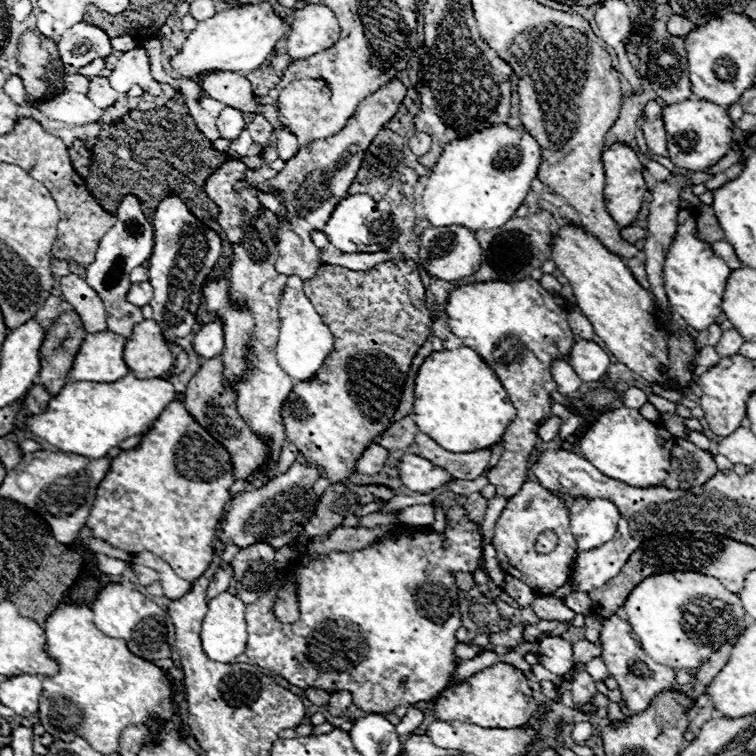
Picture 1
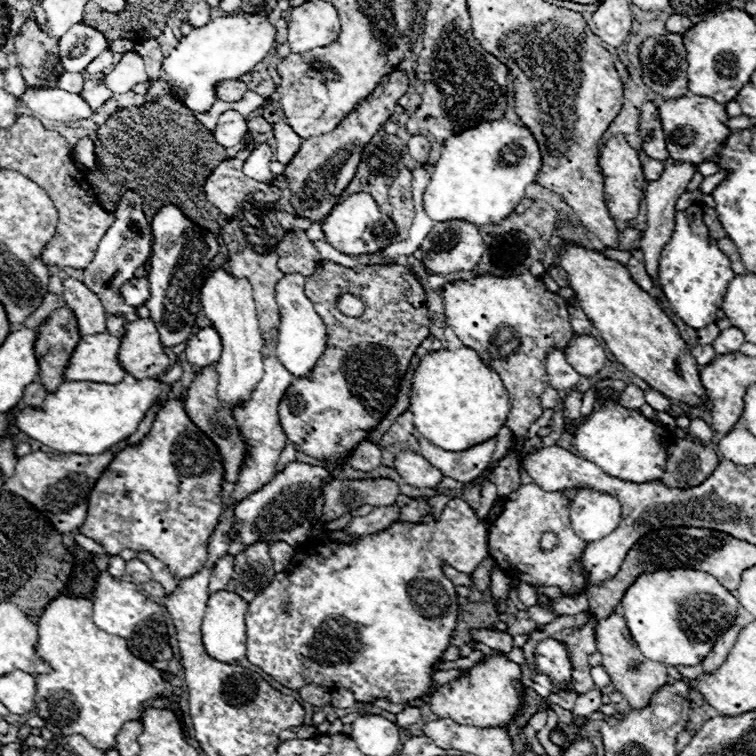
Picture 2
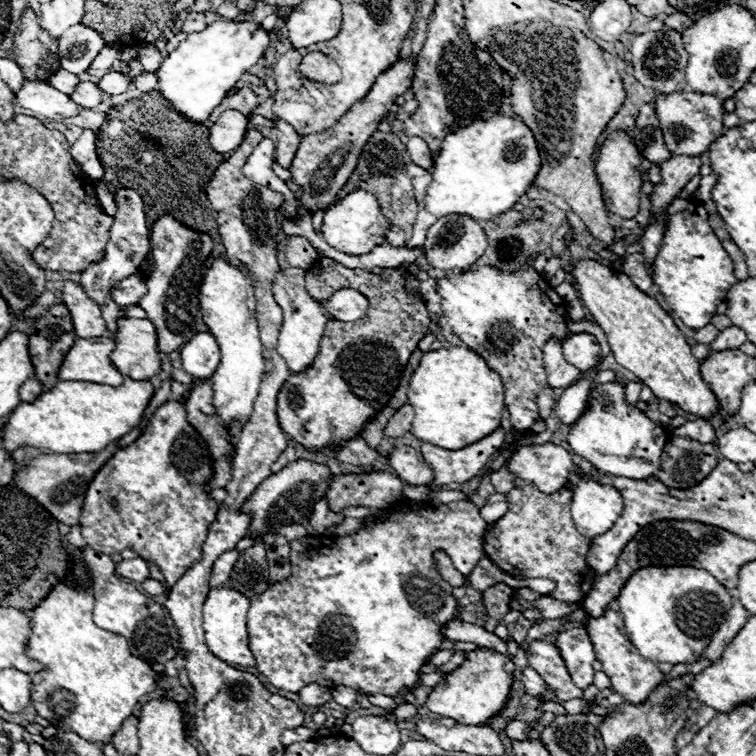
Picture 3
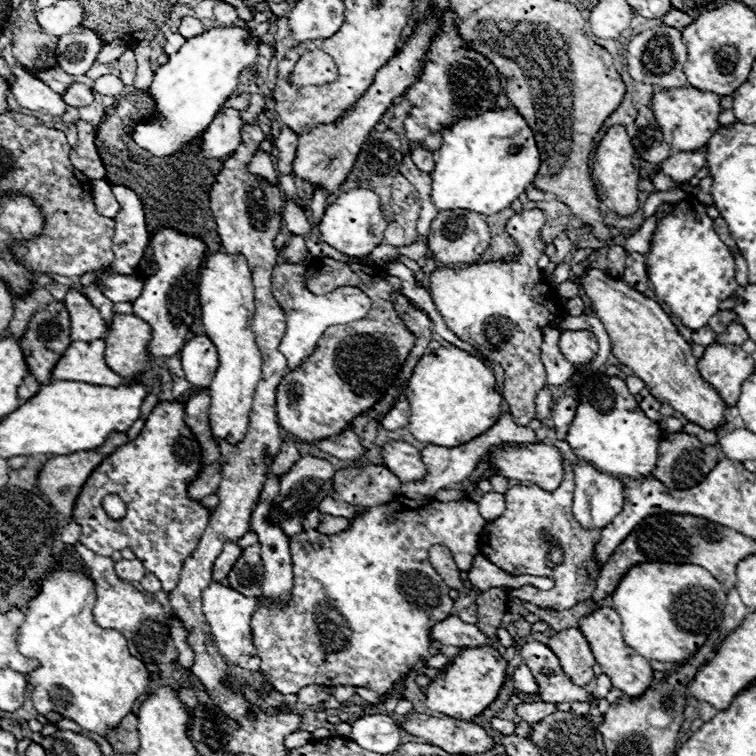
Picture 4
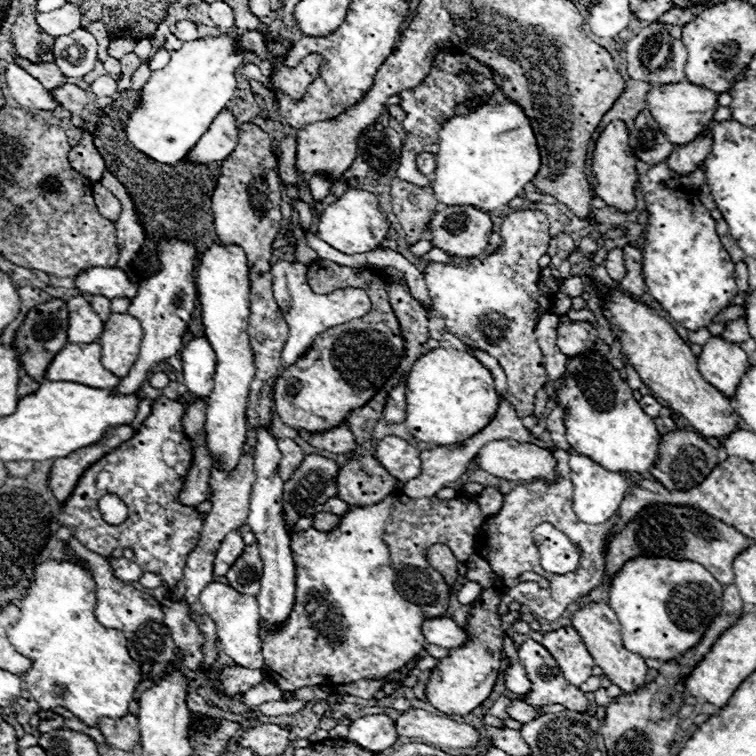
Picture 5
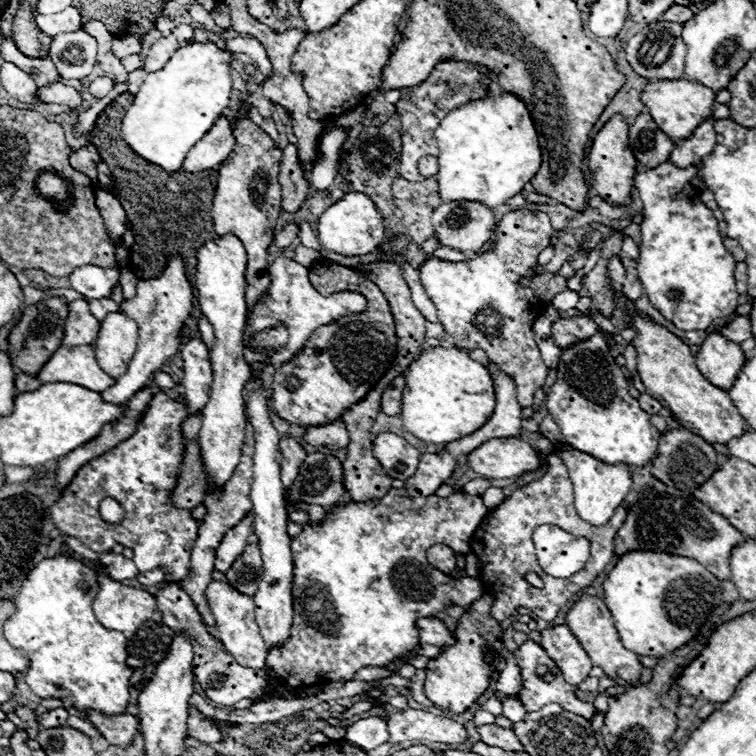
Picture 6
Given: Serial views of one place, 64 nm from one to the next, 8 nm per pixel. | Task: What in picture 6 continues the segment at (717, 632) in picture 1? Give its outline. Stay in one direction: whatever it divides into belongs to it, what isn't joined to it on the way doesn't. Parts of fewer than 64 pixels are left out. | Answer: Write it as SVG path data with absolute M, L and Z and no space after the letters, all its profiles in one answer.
M628 552L612 568L604 580L604 602L616 620L616 628L624 648L638 656L662 658L694 640L698 630L706 624L710 614L722 604L720 580L712 576L702 564L684 556L670 556L664 552Z

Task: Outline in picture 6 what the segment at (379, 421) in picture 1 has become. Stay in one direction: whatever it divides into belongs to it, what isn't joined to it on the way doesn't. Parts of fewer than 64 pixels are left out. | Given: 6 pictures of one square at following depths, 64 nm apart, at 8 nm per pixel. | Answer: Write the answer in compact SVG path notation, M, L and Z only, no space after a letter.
M316 260L308 268L310 284L322 296L340 290L356 290L366 296L368 308L362 314L346 316L334 324L320 326L306 342L306 346L276 374L272 382L272 408L276 414L296 426L324 426L340 420L350 404L364 400L376 386L380 376L396 360L396 324L384 292L360 272L338 266L328 260Z

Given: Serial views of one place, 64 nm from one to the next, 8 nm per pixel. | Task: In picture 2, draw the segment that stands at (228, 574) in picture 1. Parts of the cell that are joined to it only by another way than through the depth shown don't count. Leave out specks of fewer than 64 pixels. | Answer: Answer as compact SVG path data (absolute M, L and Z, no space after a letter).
M226 554L222 560L216 562L216 568L212 570L210 590L208 590L208 592L220 592L220 590L226 590L228 582L232 580L232 564L234 564L234 558L228 556L228 554Z

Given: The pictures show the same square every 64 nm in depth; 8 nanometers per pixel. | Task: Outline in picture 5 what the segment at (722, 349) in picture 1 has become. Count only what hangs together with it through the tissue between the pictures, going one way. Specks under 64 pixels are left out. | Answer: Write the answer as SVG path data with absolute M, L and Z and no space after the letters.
M738 318L738 320L728 322L728 326L726 326L726 330L720 334L720 338L728 340L728 342L736 342L736 344L740 344L740 342L748 340L748 338L750 338L750 334L748 334L746 320L744 320L744 318Z

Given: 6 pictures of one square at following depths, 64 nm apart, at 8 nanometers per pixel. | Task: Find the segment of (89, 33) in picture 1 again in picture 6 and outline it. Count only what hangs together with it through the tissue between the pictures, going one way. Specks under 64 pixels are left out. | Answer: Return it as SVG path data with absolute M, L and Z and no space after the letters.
M82 28L58 34L50 44L50 60L62 78L82 80L96 66L96 40Z

